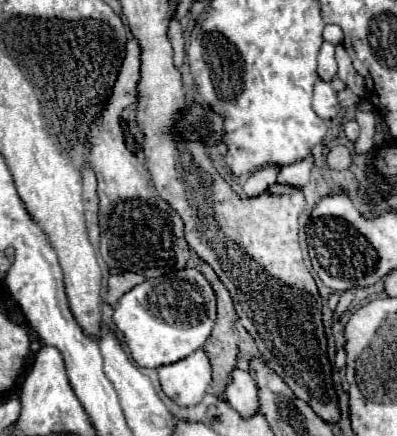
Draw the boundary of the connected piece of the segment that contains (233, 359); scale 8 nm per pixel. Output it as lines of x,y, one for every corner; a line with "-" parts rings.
201,262
201,272
205,278
209,278
215,296
217,296
217,322
211,332
211,336
205,342
205,352
209,354
211,366
213,366
213,394
219,400
225,400
225,386
231,378
231,372
237,364
237,354
239,354
239,334
237,334
237,314
231,302
231,296
227,288
221,284
213,268
205,262

